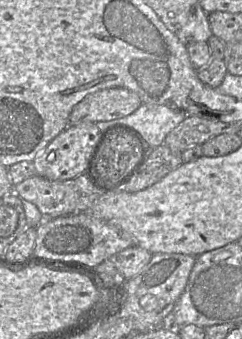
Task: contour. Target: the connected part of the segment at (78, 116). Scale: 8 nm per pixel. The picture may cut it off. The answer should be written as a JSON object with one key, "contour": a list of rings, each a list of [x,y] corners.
{"contour":[[[126,88],[103,89],[87,95],[73,108],[69,125],[119,119],[142,105],[140,97]]]}

